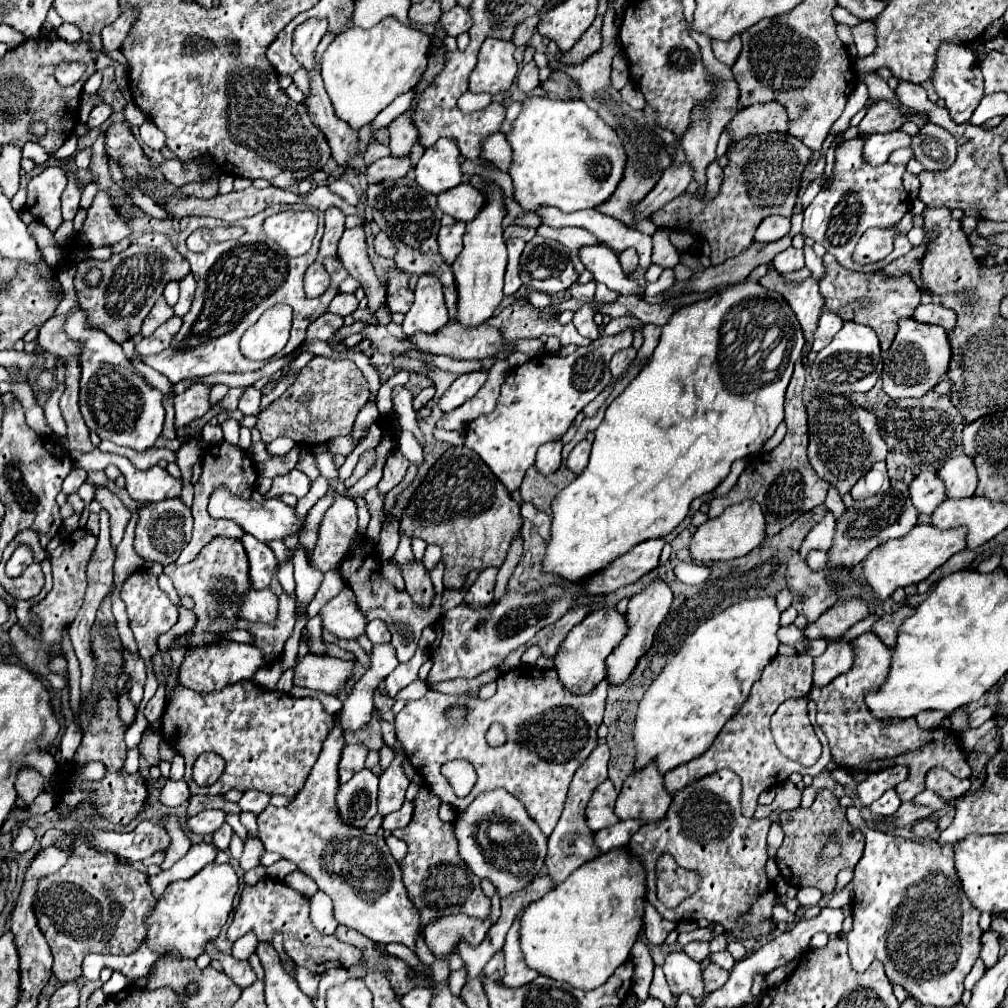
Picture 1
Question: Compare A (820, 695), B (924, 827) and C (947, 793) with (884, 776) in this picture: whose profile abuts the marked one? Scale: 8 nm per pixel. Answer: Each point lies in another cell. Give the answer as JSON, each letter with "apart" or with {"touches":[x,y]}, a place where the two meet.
{"A":{"touches":[892,767]},"B":"apart","C":"apart"}

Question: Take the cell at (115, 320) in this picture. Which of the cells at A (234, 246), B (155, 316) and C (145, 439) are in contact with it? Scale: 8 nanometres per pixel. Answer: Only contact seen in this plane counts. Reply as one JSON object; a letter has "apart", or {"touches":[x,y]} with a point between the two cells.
{"A":{"touches":[184,258]},"B":{"touches":[148,313]},"C":{"touches":[97,327]}}

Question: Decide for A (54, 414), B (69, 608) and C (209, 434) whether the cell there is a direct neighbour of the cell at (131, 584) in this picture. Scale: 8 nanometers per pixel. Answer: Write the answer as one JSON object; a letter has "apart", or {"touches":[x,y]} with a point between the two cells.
{"A":"apart","B":"apart","C":"apart"}

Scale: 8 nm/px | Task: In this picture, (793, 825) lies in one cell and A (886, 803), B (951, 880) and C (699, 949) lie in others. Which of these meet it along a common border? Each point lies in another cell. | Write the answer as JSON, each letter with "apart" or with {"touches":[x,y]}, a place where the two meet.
{"A":"apart","B":{"touches":[859,831]},"C":"apart"}

